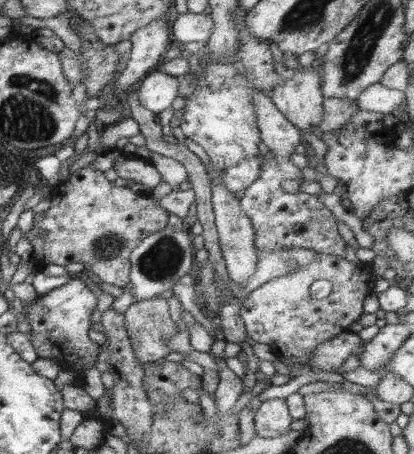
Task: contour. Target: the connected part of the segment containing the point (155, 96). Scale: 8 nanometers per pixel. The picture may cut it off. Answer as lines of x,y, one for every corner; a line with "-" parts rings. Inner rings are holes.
155,69
139,83
137,89
139,105
145,109
145,113
161,115
173,105
173,99
177,97
177,87
179,87
177,77
167,75
161,69

